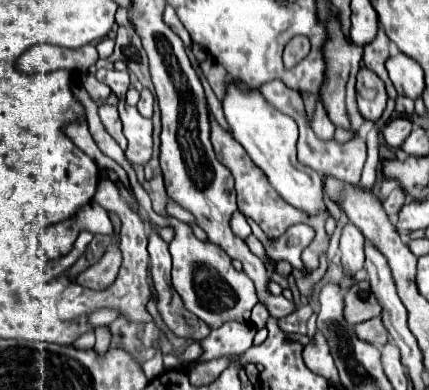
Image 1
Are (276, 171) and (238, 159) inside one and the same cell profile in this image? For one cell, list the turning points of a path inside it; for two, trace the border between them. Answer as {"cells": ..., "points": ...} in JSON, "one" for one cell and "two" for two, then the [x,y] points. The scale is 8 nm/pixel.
{"cells":"two","points":[[232,133],[232,136],[242,144],[243,149],[246,149],[250,158],[264,171],[274,190],[292,206],[311,214]]}

